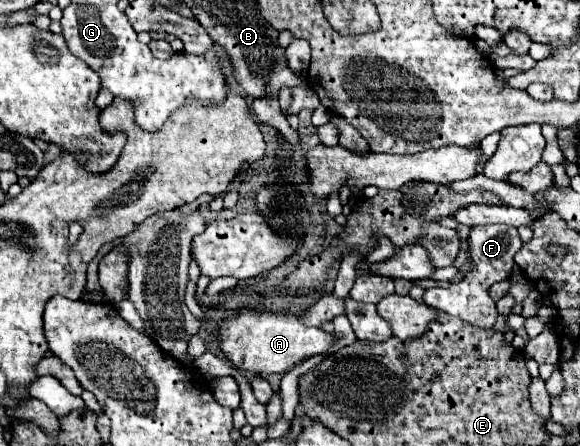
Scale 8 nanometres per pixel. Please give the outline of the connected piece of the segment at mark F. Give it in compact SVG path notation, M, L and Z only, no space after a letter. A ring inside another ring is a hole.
M485 225L485 227L473 227L469 233L469 249L471 249L471 261L475 263L475 269L465 275L463 281L457 285L451 285L447 289L433 287L425 291L425 303L431 307L437 307L439 311L445 311L453 317L459 317L475 327L489 329L493 327L497 319L497 307L495 301L489 297L489 287L497 281L511 277L513 267L513 255L523 247L517 229L509 225Z

